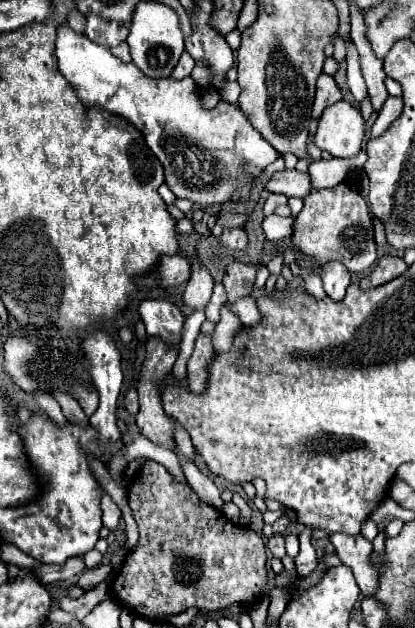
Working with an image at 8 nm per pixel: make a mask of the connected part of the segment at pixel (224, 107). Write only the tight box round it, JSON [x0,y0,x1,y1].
[56,23,280,209]

